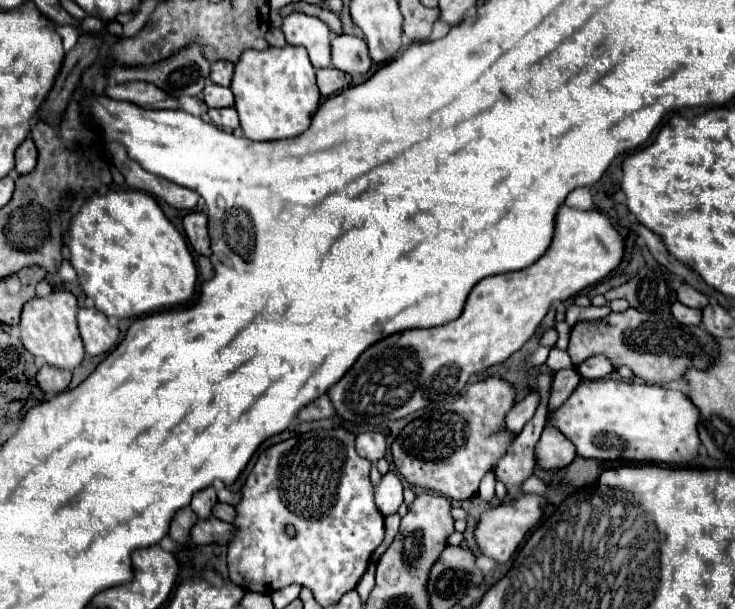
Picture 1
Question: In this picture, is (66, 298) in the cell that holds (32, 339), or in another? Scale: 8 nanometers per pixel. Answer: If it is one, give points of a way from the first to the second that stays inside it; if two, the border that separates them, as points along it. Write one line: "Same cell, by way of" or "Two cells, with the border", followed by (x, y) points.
Same cell, by way of (30, 326)

